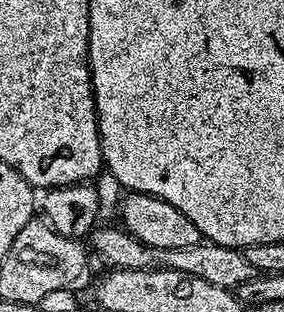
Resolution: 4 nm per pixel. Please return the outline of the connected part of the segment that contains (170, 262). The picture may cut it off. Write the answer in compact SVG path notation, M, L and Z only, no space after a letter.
M97 226L89 232L87 242L109 263L110 269L126 268L127 270L143 270L144 268L170 268L183 274L191 274L194 278L203 278L215 286L236 290L243 282L255 275L251 262L247 262L244 251L239 248L228 248L218 244L202 242L195 246L183 246L183 250L163 250L162 248L146 248L124 227L102 228Z

